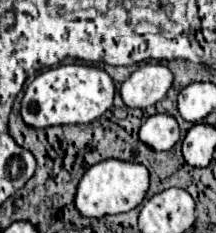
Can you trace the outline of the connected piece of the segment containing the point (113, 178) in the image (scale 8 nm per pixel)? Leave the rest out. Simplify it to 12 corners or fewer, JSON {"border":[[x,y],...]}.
{"border":[[106,159],[76,193],[84,217],[138,207],[150,187],[140,163]]}

